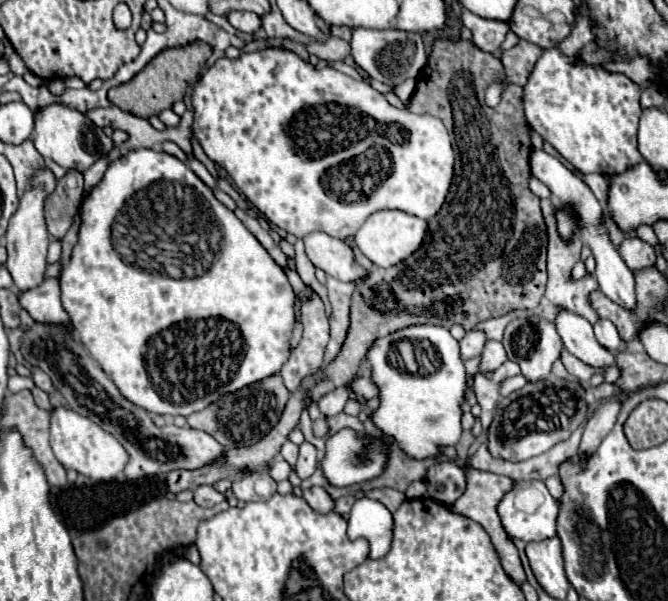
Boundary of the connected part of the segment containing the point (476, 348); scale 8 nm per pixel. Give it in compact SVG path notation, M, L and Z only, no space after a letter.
M472 329L464 335L464 339L460 341L460 349L462 349L462 359L470 359L482 353L484 345L486 345L486 333L480 329Z

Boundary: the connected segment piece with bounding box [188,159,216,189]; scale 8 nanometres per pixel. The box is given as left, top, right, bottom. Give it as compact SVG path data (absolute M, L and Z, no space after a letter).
M190 159L190 161L188 161L188 167L190 167L190 169L192 169L192 171L194 171L194 173L196 173L196 175L198 175L198 177L200 177L200 179L210 187L210 189L216 187L214 177L208 173L208 169L206 169L198 159Z

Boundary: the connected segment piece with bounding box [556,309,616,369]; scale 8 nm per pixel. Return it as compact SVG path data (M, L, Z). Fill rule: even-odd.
M564 309L556 317L556 329L568 353L578 357L580 361L586 361L586 365L594 365L594 369L608 369L616 363L614 353L598 345L592 325L584 317Z

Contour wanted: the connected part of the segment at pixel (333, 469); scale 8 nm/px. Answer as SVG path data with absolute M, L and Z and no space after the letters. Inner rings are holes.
M342 429L340 433L330 435L326 441L326 453L322 459L322 471L328 477L328 481L336 487L350 487L354 483L378 477L388 460L386 454L388 444L384 443L383 438L381 437L379 441L366 441L364 437L358 437L350 429Z

